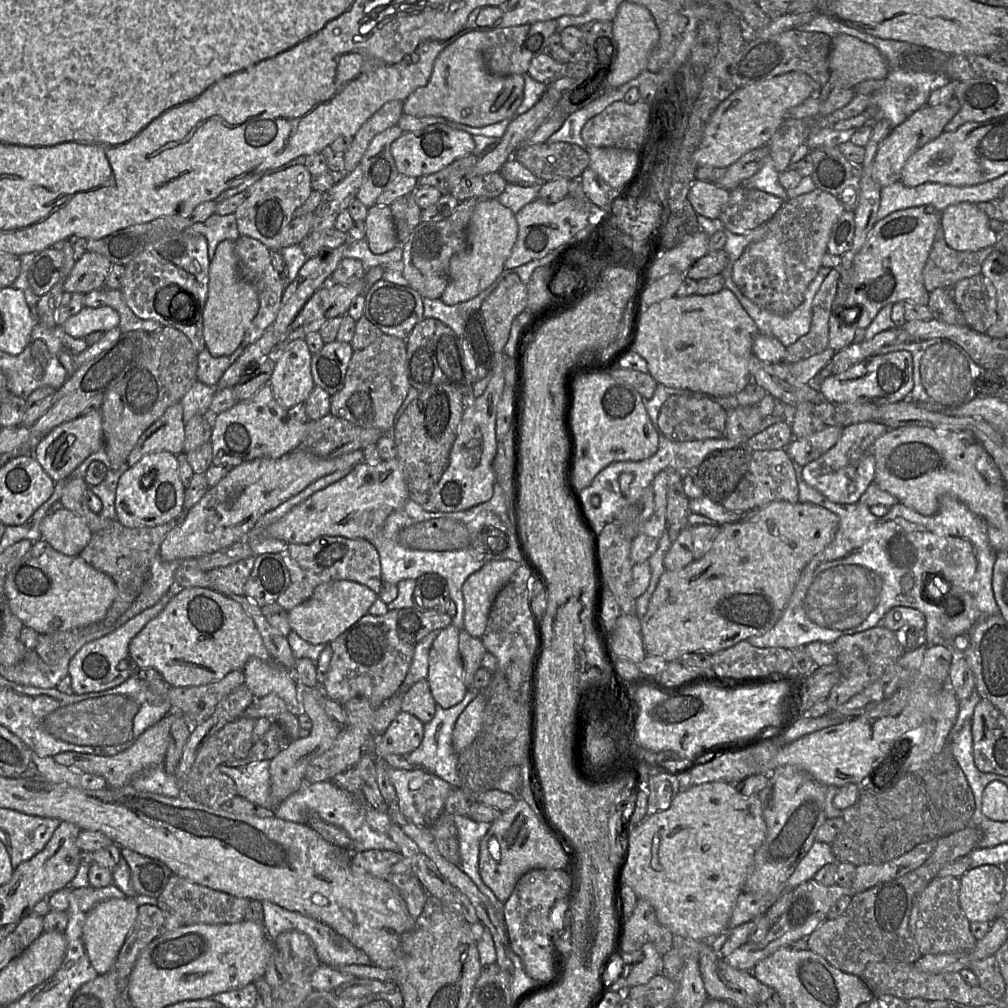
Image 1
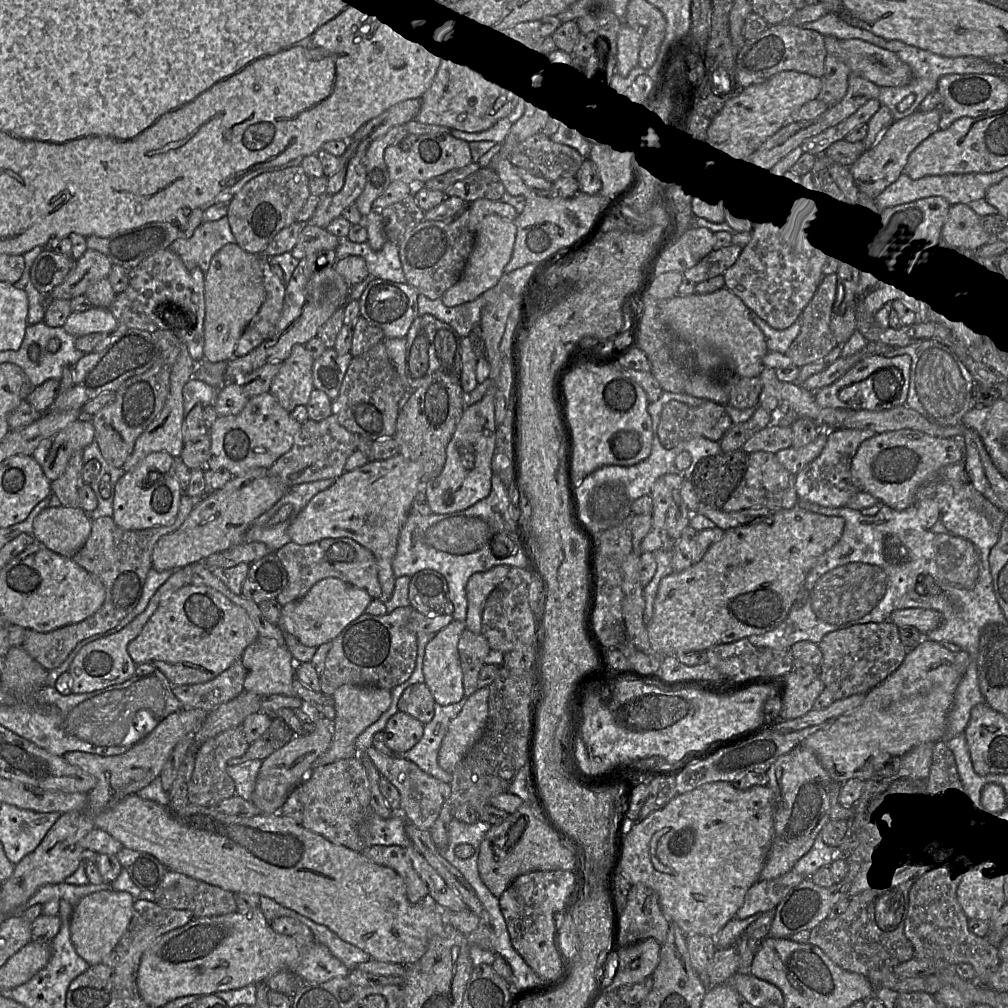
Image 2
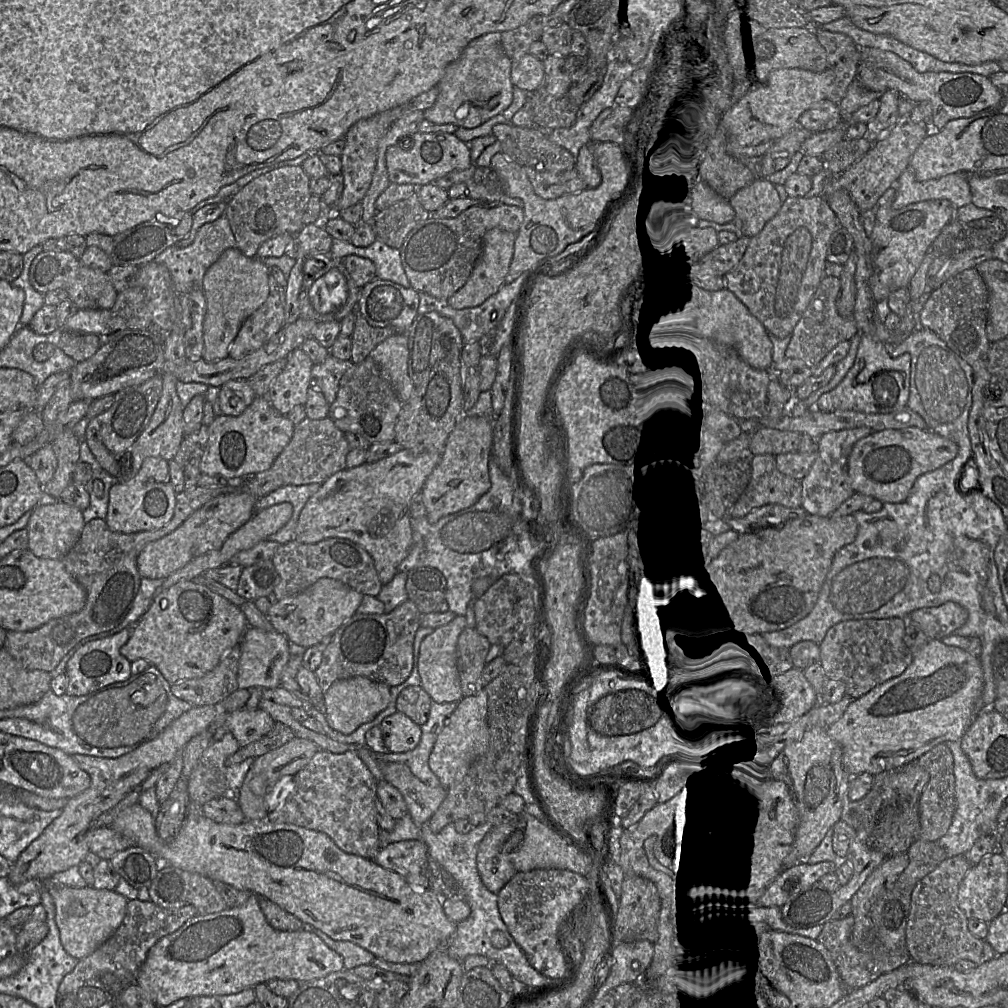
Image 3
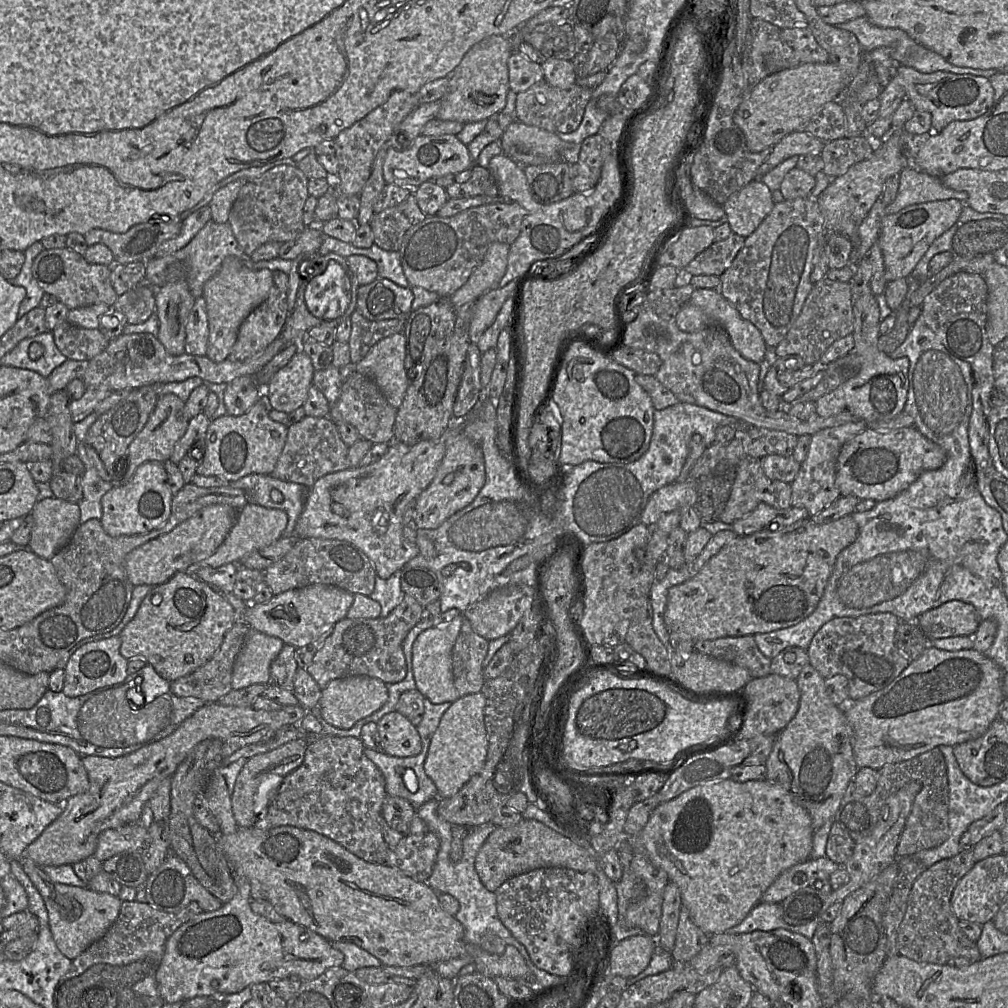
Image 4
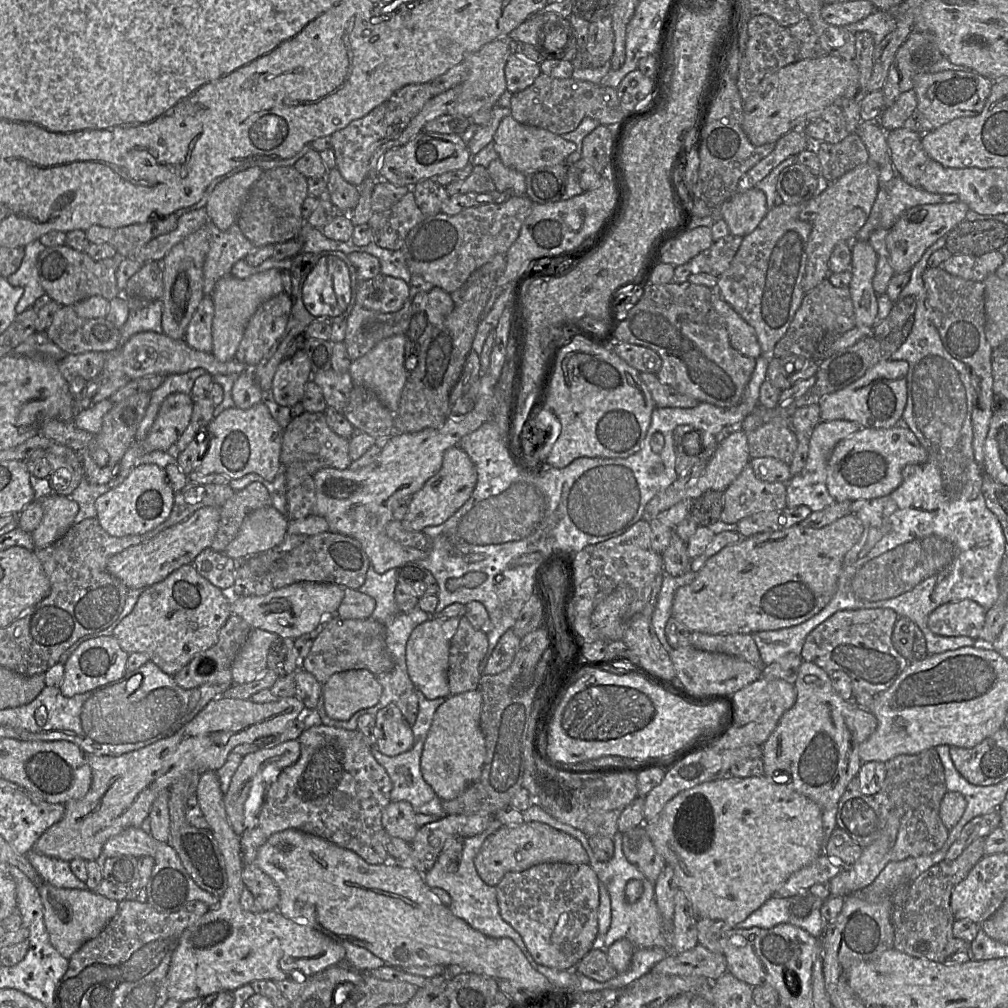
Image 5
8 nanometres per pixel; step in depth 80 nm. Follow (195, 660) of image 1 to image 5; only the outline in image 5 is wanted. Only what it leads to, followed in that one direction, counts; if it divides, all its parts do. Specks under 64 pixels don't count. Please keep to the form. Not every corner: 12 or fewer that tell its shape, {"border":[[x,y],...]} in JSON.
{"border":[[186,564],[112,636],[174,676],[216,644],[223,592]]}

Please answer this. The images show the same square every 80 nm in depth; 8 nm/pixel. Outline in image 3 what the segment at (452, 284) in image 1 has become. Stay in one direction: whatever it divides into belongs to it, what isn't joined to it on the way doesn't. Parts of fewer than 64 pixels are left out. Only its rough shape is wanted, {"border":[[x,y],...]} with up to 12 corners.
{"border":[[490,229],[470,277],[447,299],[479,306],[504,284],[516,234]]}

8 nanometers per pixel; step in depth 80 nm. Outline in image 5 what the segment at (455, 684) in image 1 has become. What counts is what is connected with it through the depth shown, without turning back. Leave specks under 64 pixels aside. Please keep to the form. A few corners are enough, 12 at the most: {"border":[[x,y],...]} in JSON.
{"border":[[460,618],[417,626],[409,676],[426,698],[449,697],[449,649]]}

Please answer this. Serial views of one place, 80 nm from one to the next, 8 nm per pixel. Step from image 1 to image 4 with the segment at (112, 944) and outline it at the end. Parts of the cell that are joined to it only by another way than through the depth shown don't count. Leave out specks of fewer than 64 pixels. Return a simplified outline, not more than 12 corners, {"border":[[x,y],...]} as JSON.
{"border":[[17,861],[43,898],[70,960],[117,919],[118,896],[54,882]]}

